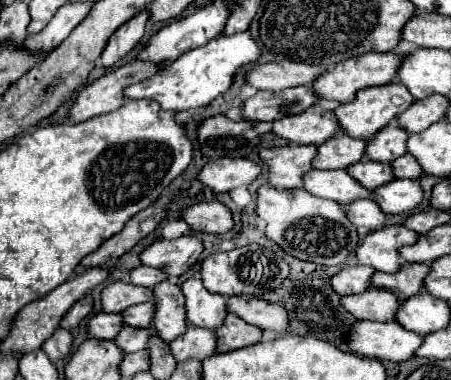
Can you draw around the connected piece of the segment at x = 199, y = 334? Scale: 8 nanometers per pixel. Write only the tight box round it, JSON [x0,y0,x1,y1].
[170,325,216,363]

